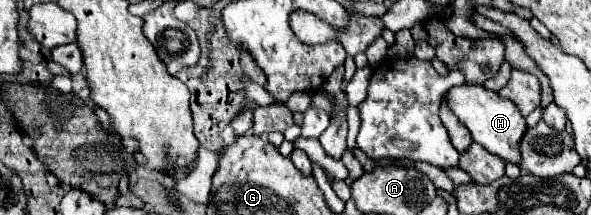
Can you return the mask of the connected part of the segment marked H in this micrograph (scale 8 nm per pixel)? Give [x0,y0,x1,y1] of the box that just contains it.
[447,84,527,166]

